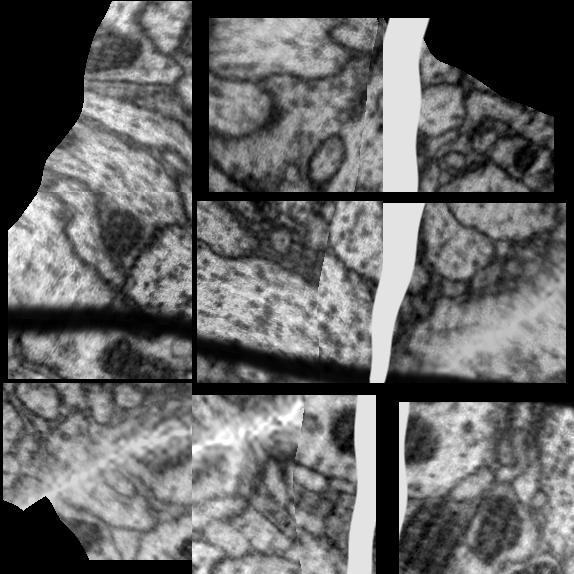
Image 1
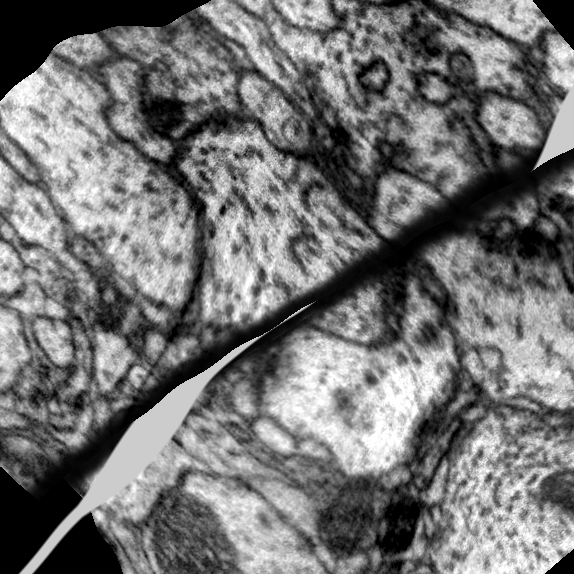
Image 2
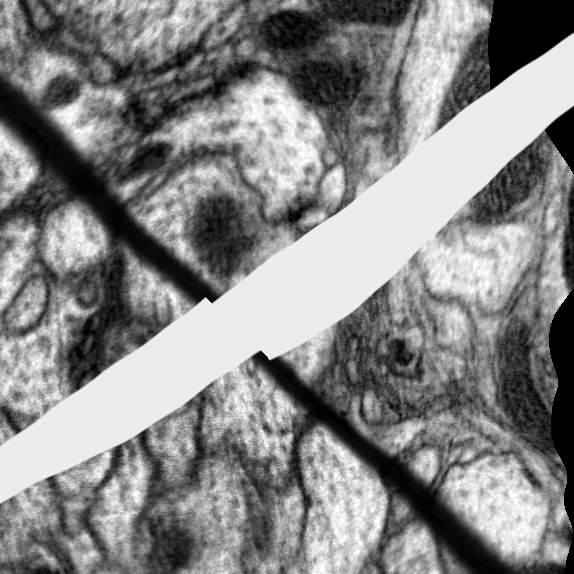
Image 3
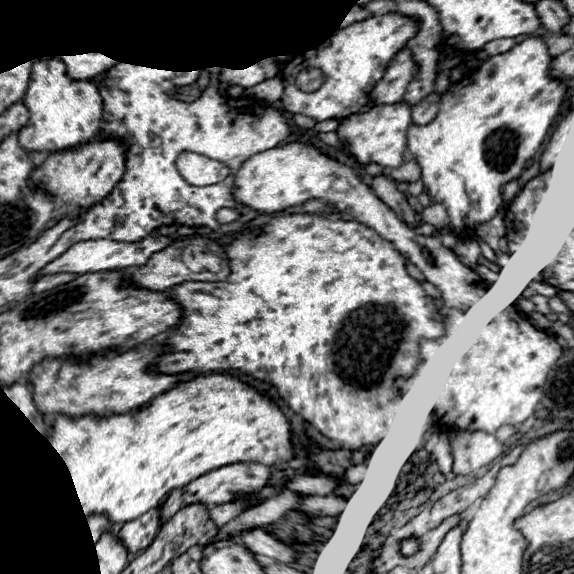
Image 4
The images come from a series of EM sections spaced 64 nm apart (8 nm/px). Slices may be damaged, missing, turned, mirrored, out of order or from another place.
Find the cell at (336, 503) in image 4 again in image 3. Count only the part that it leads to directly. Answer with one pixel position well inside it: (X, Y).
(372, 406)

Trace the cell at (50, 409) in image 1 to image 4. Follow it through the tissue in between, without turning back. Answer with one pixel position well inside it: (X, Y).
(229, 563)

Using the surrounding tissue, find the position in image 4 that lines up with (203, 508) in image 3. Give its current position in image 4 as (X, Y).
(87, 311)

